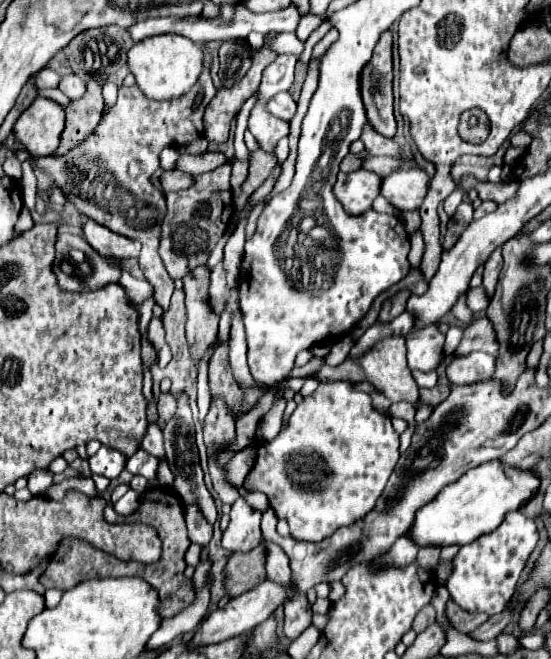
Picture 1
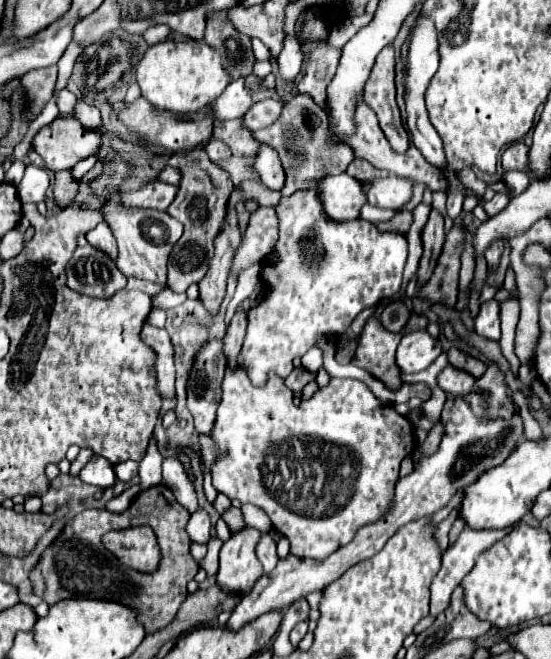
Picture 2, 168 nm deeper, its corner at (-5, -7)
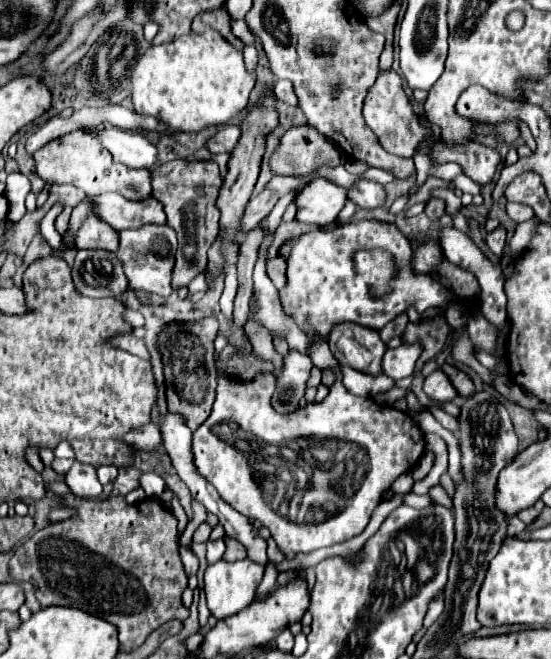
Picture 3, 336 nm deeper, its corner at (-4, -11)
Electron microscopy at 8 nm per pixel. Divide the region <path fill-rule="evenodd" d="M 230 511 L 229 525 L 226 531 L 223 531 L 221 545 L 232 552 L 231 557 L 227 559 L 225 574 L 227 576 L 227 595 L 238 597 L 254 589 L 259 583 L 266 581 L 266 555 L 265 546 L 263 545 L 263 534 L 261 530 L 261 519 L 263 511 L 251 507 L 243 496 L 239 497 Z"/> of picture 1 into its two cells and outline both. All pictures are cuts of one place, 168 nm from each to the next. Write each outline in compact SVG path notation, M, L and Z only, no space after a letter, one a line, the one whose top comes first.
M243 496L239 497L230 511L229 525L223 531L221 545L230 552L249 552L263 544L261 519L263 511L251 507Z
M261 544L249 552L232 552L227 559L225 574L226 591L230 598L238 597L266 581L265 546Z

